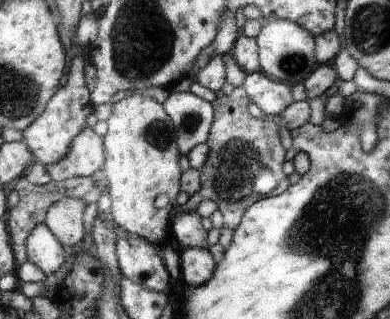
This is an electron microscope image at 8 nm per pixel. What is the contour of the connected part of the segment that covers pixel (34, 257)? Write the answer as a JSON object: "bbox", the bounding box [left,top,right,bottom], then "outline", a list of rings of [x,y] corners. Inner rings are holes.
{"bbox":[27,222,67,276],"outline":[[[46,222],[32,231],[27,241],[28,261],[37,265],[46,276],[61,269],[67,254],[57,237],[49,231]]]}

